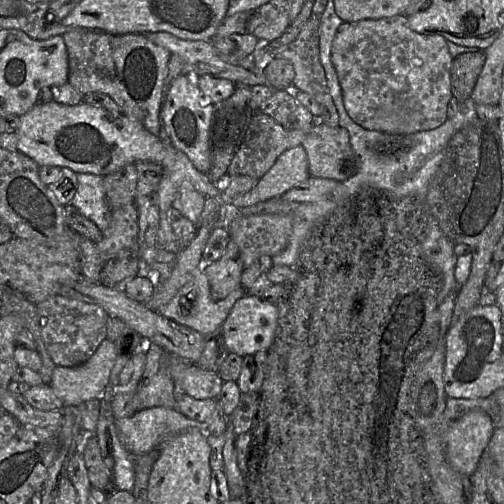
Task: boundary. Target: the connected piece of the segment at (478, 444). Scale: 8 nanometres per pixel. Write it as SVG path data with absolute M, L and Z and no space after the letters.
M481 410L469 411L452 421L445 436L446 456L451 467L470 477L486 452L494 430L490 416Z

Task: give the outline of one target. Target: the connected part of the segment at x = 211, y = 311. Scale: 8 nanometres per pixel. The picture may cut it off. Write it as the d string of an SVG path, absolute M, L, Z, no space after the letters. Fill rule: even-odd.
M199 268L192 279L182 286L170 301L159 309L158 313L202 335L207 335L222 326L235 302L245 296L245 294L246 290L243 287L239 287L225 299L213 300L208 279L203 270Z

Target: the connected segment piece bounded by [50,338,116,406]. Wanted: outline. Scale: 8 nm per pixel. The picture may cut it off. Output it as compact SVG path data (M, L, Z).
M105 338L85 363L75 367L58 367L53 370L50 386L65 406L78 406L100 395L110 384L115 363L114 343Z

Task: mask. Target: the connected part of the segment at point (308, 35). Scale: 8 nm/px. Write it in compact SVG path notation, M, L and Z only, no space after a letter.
M312 15L299 31L297 37L278 51L266 52L265 58L275 57L285 59L293 65L295 75L292 80L292 89L300 90L311 95L321 106L322 114L315 118L315 123L322 123L330 127L339 126L339 116L332 97L329 94L323 66L319 52L319 16Z

